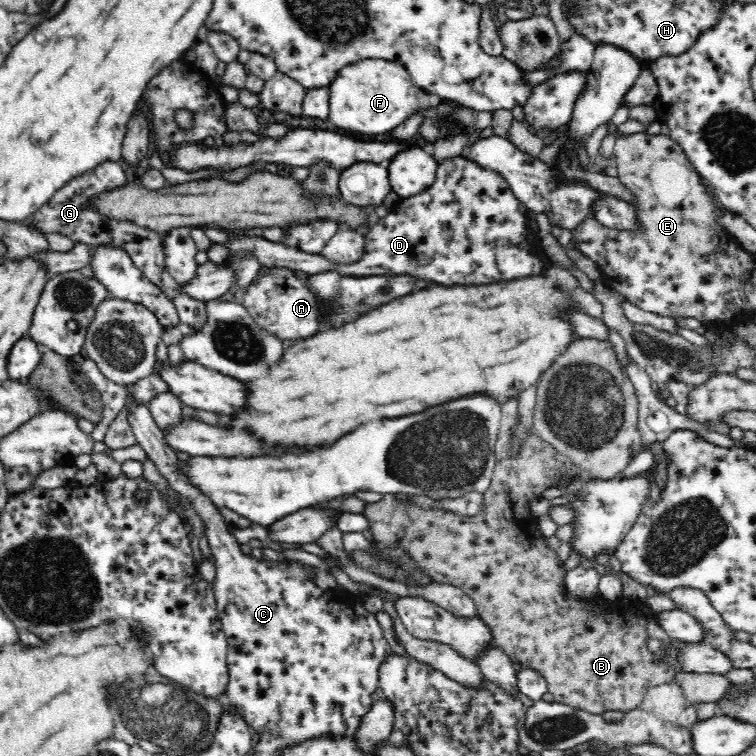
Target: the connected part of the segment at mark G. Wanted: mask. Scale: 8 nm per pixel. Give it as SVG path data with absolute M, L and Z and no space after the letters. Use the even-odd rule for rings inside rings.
M106 161L64 186L63 190L60 190L55 198L48 202L48 205L44 205L36 215L32 216L32 225L46 234L62 234L75 244L82 243L90 247L95 245L123 246L131 254L136 267L172 299L178 311L179 321L192 327L195 331L199 331L207 322L206 303L192 300L179 291L178 281L168 273L165 265L160 233L150 228L143 228L130 220L115 220L110 216L105 216L93 205L93 201L96 201L101 195L112 193L117 188L128 187L134 182L121 161Z

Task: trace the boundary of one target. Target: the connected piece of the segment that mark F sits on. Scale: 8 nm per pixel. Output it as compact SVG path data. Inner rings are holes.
M365 58L360 62L348 63L336 73L336 78L333 78L329 86L330 122L334 122L338 128L346 128L362 134L390 133L390 130L406 122L406 118L410 118L420 108L419 103L416 102L418 90L402 63L383 58Z

